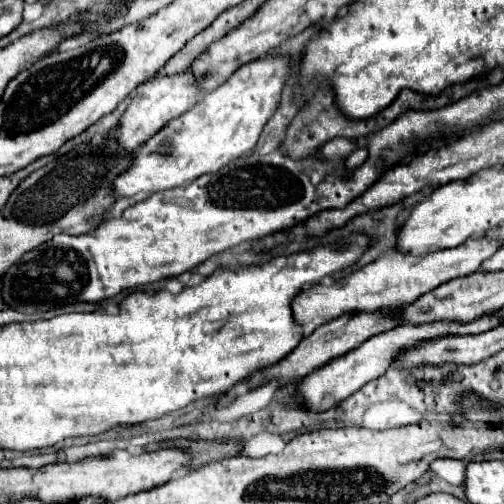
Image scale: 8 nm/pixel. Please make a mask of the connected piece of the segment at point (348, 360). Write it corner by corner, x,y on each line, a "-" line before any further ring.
481,316
473,322
467,324
423,324
423,328
411,328
411,324
401,324
395,326
389,332
377,334
369,340
365,340
361,346
357,346
355,350
327,362
325,366
321,366
319,370
307,374
301,382
299,382
299,398
303,400
303,404
307,408
313,408
315,412
325,412
331,406
339,404
341,400
345,400
347,396
351,396
353,392
357,392
363,384
367,384
369,380
375,380
377,376
385,374
391,364
391,360
395,360
395,352
399,352
399,348
407,348
407,344
415,344
415,340
431,340
431,336
449,336
449,334
479,334
479,332
487,332
489,328
497,328
499,324
503,324
503,320
495,320
495,316

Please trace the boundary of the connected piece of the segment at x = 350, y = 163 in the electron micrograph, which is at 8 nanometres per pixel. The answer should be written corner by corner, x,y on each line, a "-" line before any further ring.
361,146
361,148
357,148
347,160
345,160
345,166
347,166
347,170
353,170
353,168
357,168
357,166
361,166
363,162
365,162
365,158
367,158
367,148
365,146

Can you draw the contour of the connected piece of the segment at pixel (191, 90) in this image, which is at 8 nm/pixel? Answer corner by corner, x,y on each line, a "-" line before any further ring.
191,70
171,74
171,76
155,76
149,82
139,84
135,88
135,96
133,96
129,108
125,110
125,114
121,118
121,128
117,130
115,138
127,152
133,152
139,144
143,144
151,136
155,136
155,132
159,132
159,128
163,128
163,124
167,124
175,116
181,116
183,112
191,110
193,104
197,102
199,92
201,92
199,76
195,76

